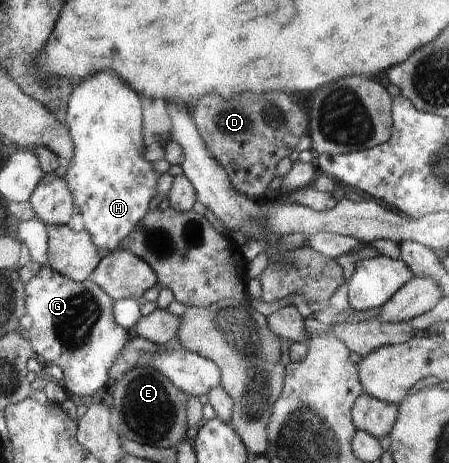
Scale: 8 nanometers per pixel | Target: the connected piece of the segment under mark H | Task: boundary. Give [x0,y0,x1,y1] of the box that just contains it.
[66,71,161,253]

